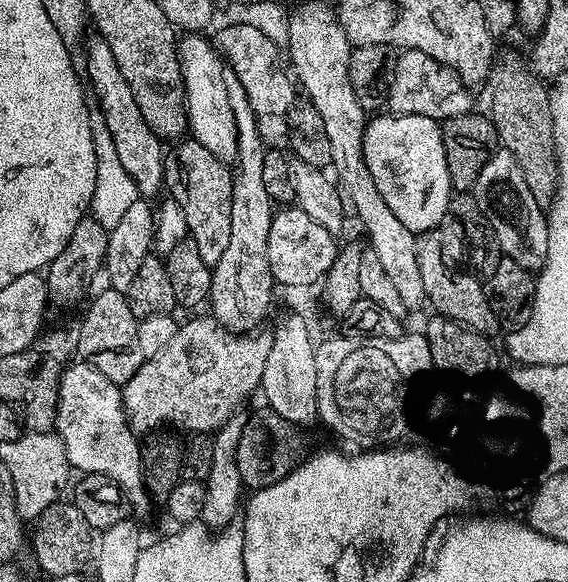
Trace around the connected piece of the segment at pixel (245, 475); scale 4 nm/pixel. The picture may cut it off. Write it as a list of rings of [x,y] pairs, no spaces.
[[[261,408],[256,410],[240,427],[240,439],[237,446],[238,473],[243,485],[249,491],[265,490],[268,486],[278,484],[295,466],[302,461],[300,438],[297,427],[287,422],[278,412]]]

